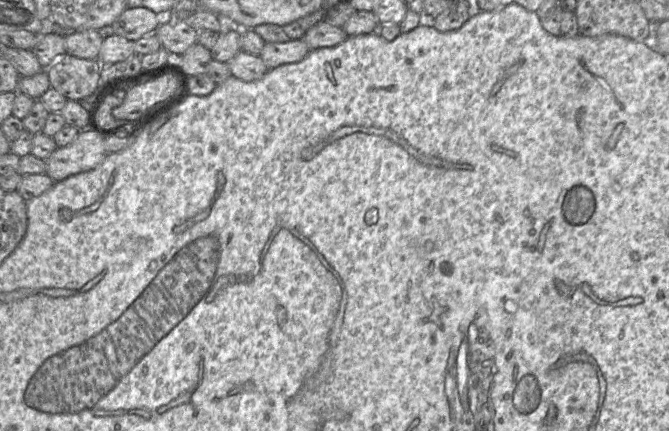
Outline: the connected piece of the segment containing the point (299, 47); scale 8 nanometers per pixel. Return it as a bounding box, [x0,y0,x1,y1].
[259,39,310,70]

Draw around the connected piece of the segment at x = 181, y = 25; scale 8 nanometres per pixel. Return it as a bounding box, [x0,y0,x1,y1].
[153,19,197,56]

